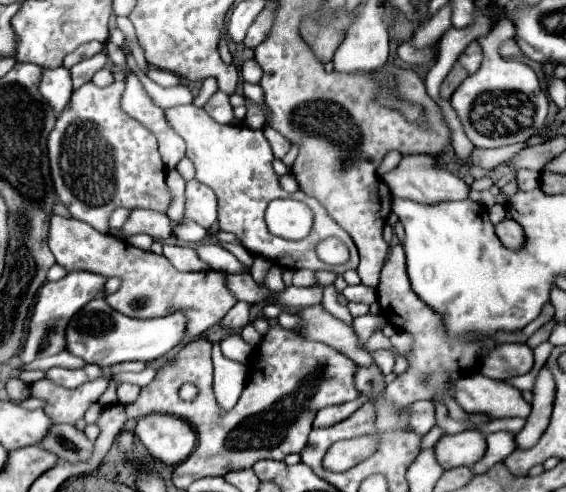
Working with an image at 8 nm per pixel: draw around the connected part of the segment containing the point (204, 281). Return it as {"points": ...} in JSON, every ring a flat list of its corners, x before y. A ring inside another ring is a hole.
{"points":[[52,216,48,246,58,264,70,270,88,270,105,277,122,278,122,286,108,296,108,304,132,318,160,318,172,312,188,314,188,334,198,336,216,326,226,312,238,302,226,286,226,272,202,270,202,272,178,272,164,256,144,252,122,240,94,230,90,224]]}

